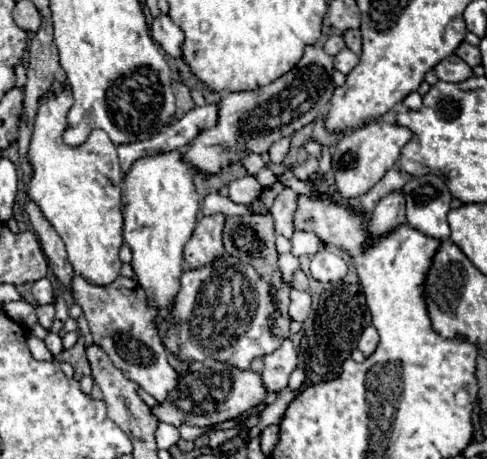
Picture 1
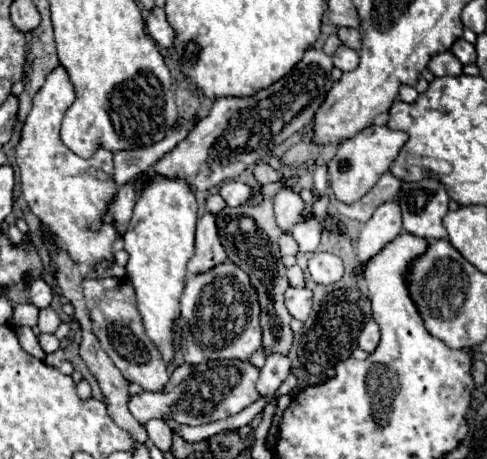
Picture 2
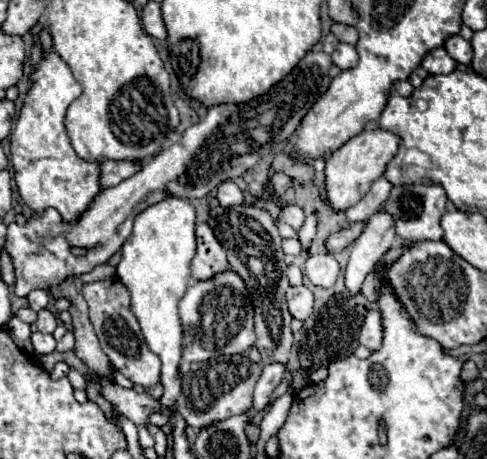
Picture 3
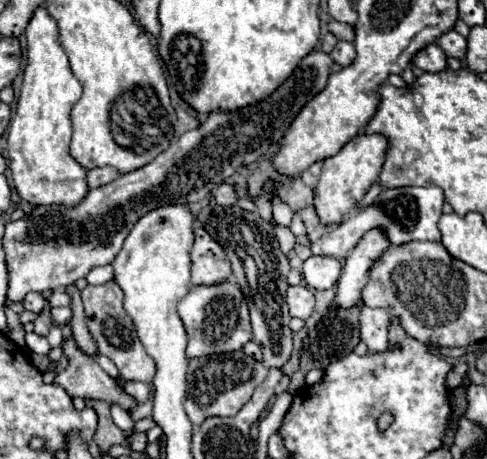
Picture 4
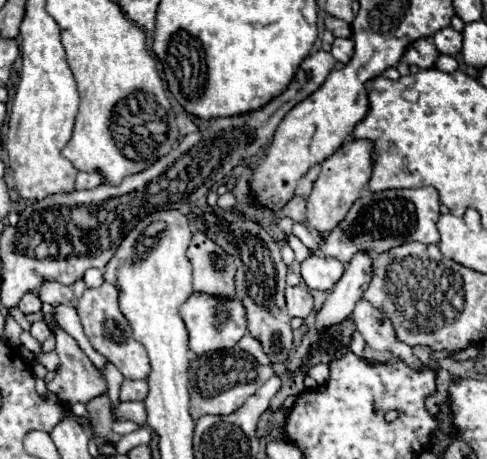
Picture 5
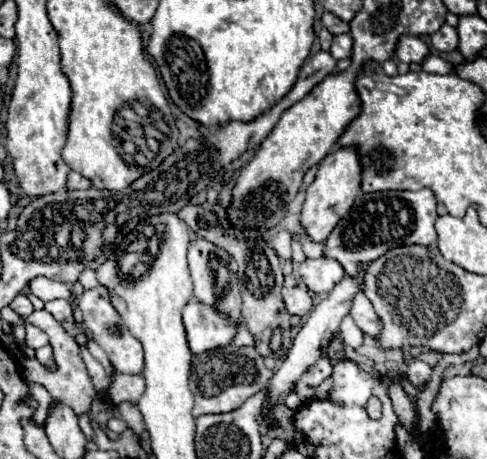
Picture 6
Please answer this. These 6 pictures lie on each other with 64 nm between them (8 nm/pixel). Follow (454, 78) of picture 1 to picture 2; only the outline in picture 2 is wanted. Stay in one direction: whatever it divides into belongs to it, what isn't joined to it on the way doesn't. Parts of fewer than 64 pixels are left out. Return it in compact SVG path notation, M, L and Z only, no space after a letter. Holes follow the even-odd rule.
M440 52L440 54L434 54L430 58L428 70L434 76L460 76L462 74L462 64L450 52Z

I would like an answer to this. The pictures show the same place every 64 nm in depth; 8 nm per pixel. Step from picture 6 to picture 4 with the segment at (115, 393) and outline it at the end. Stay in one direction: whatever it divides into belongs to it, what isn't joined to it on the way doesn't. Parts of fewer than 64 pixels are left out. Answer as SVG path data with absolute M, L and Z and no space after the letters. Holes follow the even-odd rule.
M126 382L124 392L132 396L136 402L146 402L150 398L150 384L146 382Z

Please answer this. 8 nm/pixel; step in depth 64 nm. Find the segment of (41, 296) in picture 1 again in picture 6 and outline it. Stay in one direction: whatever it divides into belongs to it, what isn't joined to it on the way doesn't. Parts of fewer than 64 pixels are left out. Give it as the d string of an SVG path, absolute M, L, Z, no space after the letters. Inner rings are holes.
M16 296L16 298L10 302L10 308L12 308L22 320L26 320L26 318L34 312L34 306L32 306L32 302L30 302L26 296Z

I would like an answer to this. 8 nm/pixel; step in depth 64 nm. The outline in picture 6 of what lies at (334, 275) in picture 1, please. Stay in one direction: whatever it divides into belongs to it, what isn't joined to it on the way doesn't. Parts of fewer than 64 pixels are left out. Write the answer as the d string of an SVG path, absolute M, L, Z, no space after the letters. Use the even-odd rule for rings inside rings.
M324 256L318 260L304 260L298 266L298 274L310 288L310 292L328 294L344 278L344 268L340 268L336 260Z

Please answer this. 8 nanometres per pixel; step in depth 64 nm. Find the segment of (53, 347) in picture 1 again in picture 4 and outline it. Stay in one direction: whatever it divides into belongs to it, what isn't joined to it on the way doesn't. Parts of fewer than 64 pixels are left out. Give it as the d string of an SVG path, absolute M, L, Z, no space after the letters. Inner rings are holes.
M34 332L26 334L26 336L24 336L24 340L26 340L26 346L28 346L32 352L36 352L36 354L42 354L42 356L46 356L46 354L50 352L48 340L46 340L46 338L42 338L42 336L36 336Z

